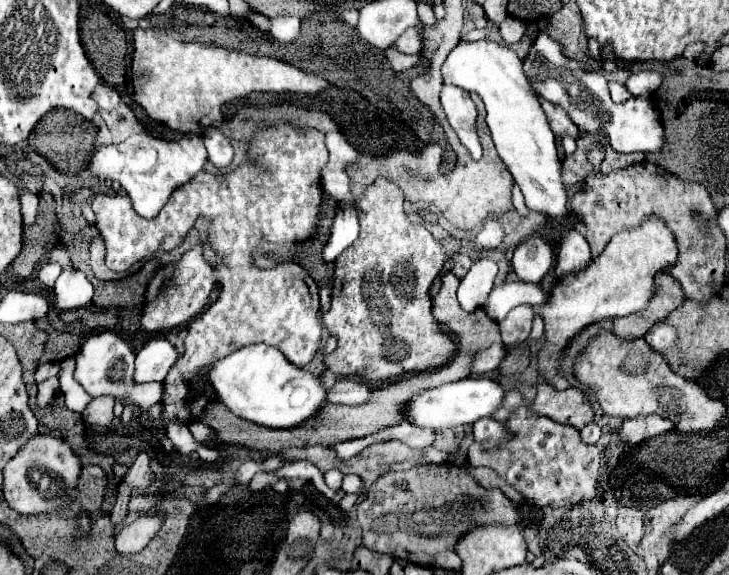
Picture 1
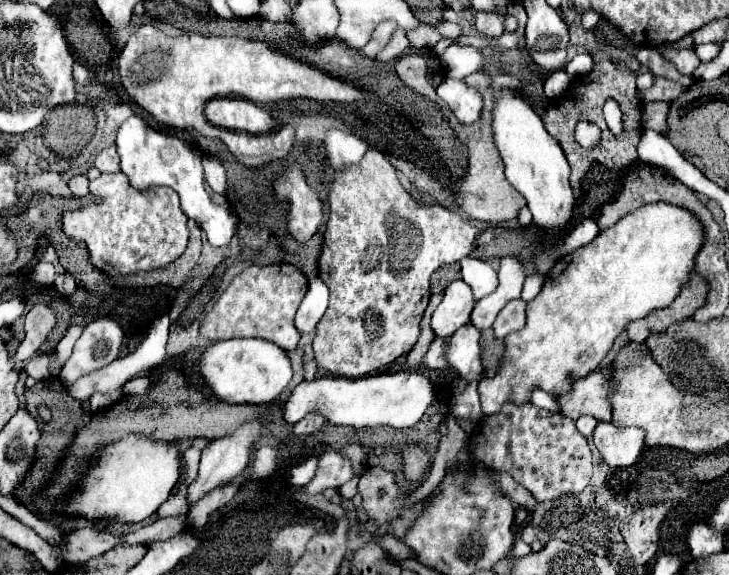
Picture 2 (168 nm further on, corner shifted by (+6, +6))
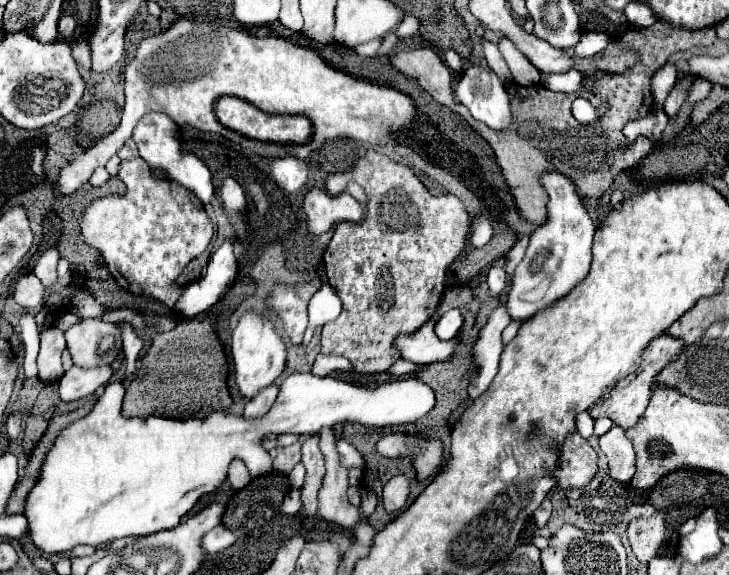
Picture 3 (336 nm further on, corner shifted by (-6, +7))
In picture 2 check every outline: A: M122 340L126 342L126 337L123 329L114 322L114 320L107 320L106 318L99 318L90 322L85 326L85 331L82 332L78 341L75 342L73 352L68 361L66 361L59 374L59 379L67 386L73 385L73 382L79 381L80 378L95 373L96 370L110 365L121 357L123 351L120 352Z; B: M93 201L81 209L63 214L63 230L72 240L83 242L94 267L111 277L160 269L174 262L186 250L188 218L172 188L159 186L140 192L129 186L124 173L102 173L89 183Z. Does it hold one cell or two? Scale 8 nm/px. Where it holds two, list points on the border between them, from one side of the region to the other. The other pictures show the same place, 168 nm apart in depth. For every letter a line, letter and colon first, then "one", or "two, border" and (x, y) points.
A: one
B: one

